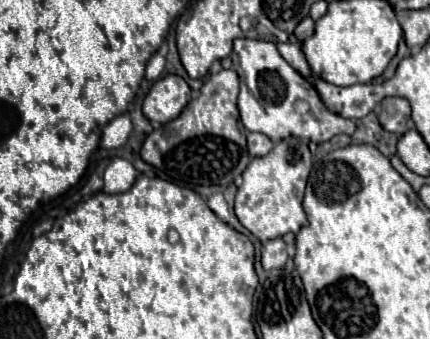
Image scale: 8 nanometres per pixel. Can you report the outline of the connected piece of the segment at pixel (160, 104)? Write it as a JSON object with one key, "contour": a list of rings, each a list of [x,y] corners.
{"contour":[[[176,74],[160,78],[144,98],[144,116],[148,120],[166,124],[174,120],[190,102],[190,86]]]}

